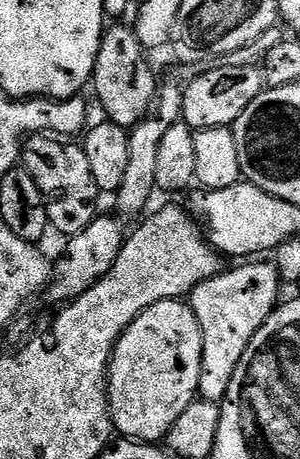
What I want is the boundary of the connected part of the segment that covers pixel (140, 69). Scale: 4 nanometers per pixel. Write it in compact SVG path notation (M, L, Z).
M129 24L114 25L105 30L102 46L94 64L92 90L98 96L107 118L127 131L134 128L143 117L151 112L160 89L160 81L154 78L150 65L146 62L140 39Z

